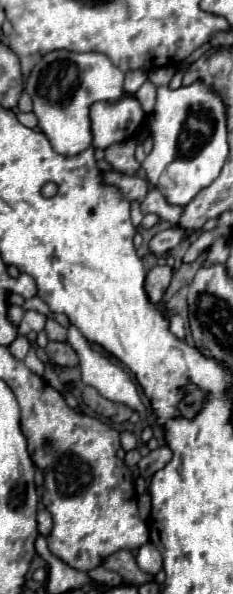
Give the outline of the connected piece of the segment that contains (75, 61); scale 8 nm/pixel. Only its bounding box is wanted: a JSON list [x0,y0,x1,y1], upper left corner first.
[26,51,124,155]

